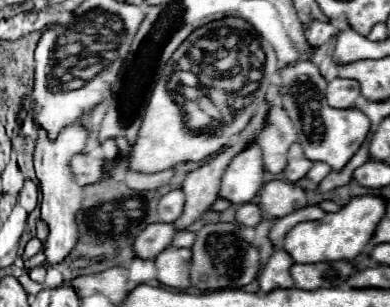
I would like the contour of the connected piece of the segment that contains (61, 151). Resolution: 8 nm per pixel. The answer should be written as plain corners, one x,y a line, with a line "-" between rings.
77,121
73,125
67,125
55,139
49,139
45,129
39,125
35,127
35,171
37,171
37,181
41,187
41,219
49,225
49,239
47,239
47,261
49,263
61,263
69,251
75,247
79,239
75,215
81,207
83,201
83,187
75,183
75,177
71,173
71,159
79,153
83,153
83,147
87,143
87,129

